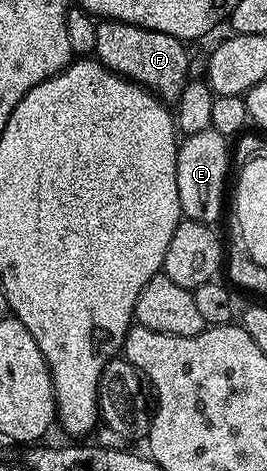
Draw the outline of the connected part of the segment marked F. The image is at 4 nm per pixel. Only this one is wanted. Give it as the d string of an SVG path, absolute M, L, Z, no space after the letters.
M115 18L99 21L95 32L96 44L93 53L98 61L117 74L129 78L131 82L138 82L146 89L153 90L163 102L177 102L180 92L184 92L191 77L190 54L186 51L187 43L183 39Z

